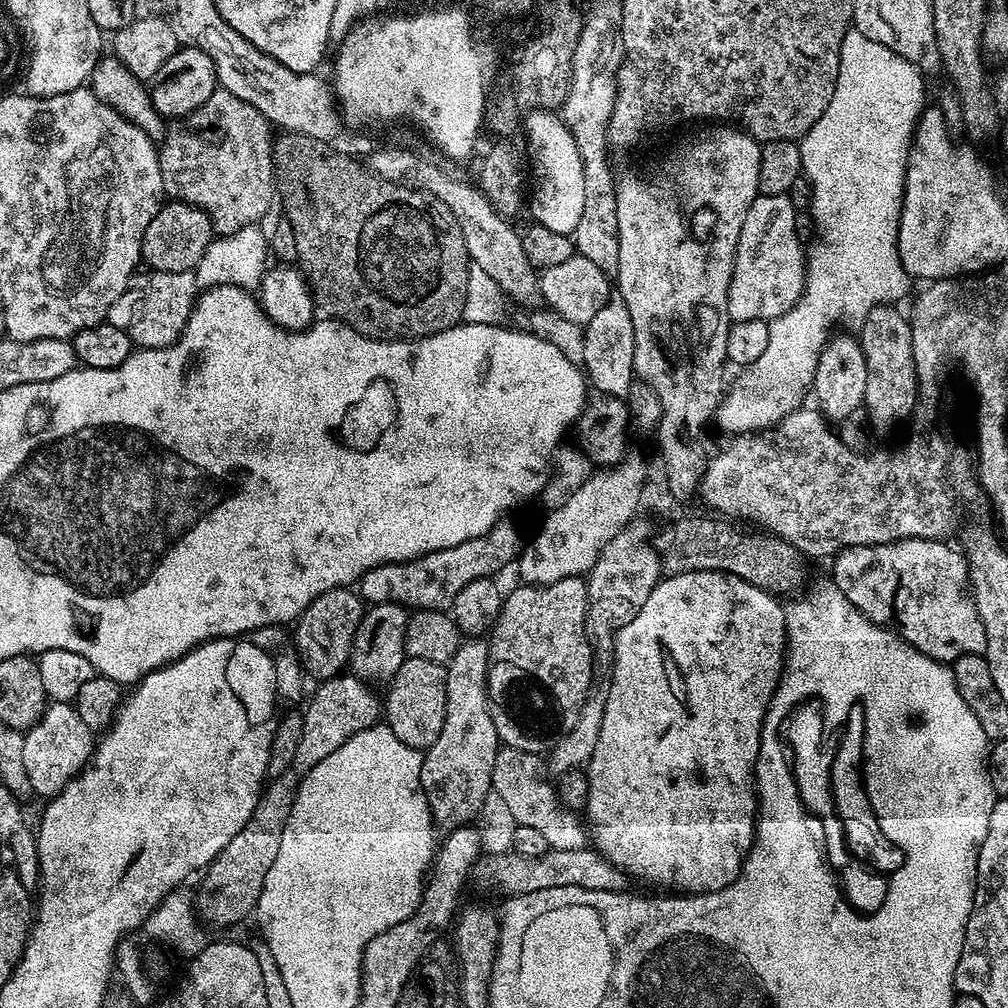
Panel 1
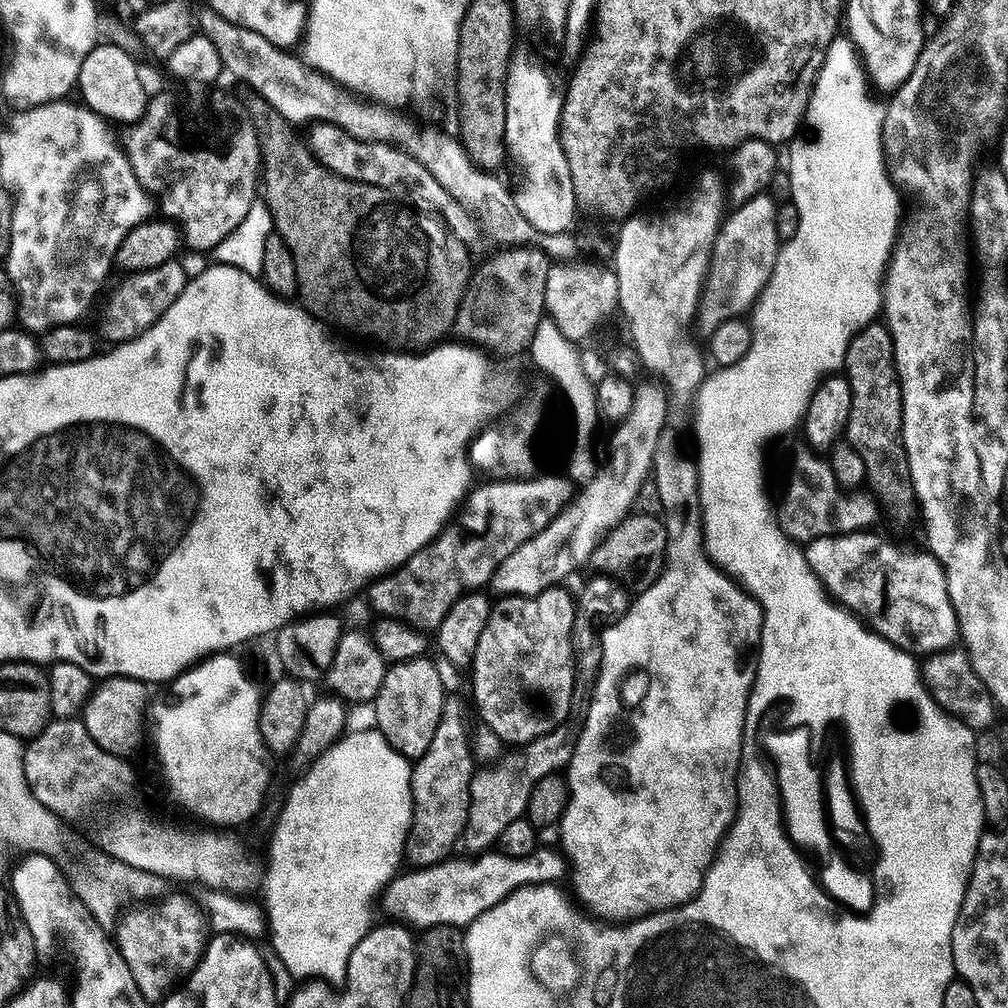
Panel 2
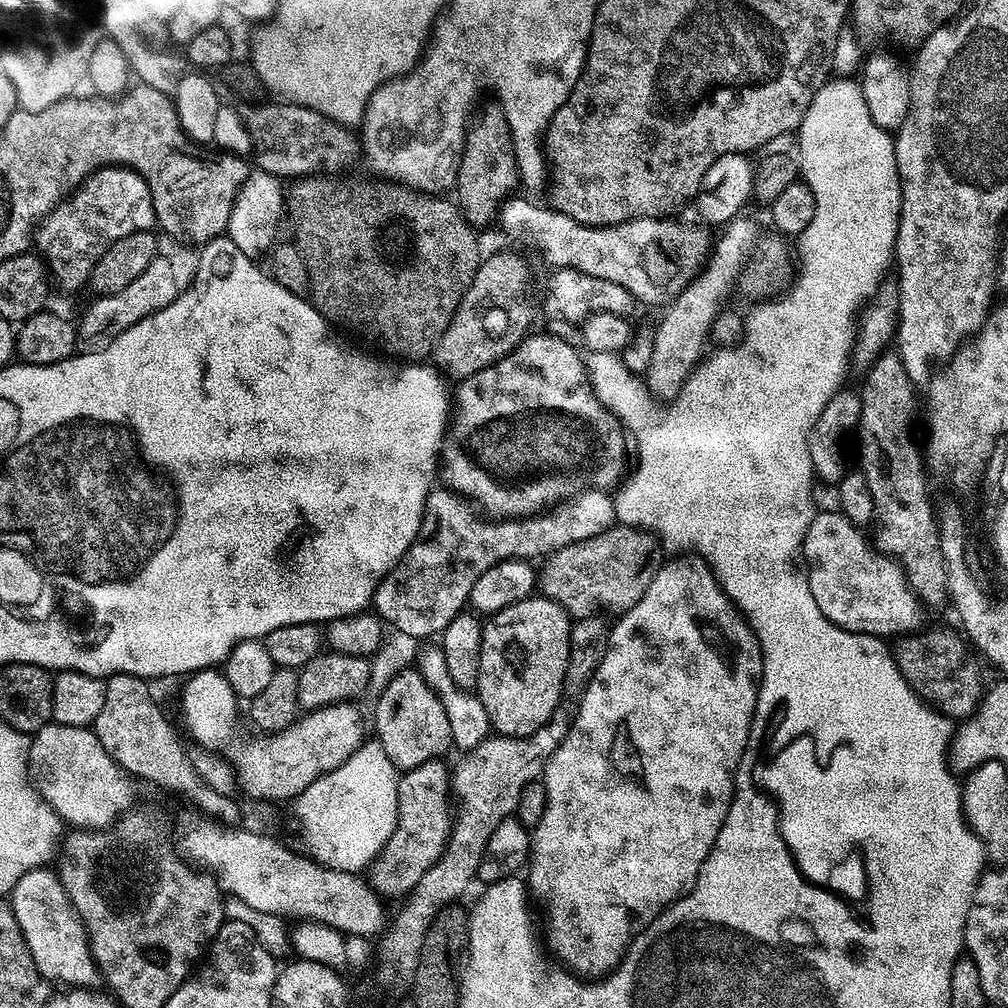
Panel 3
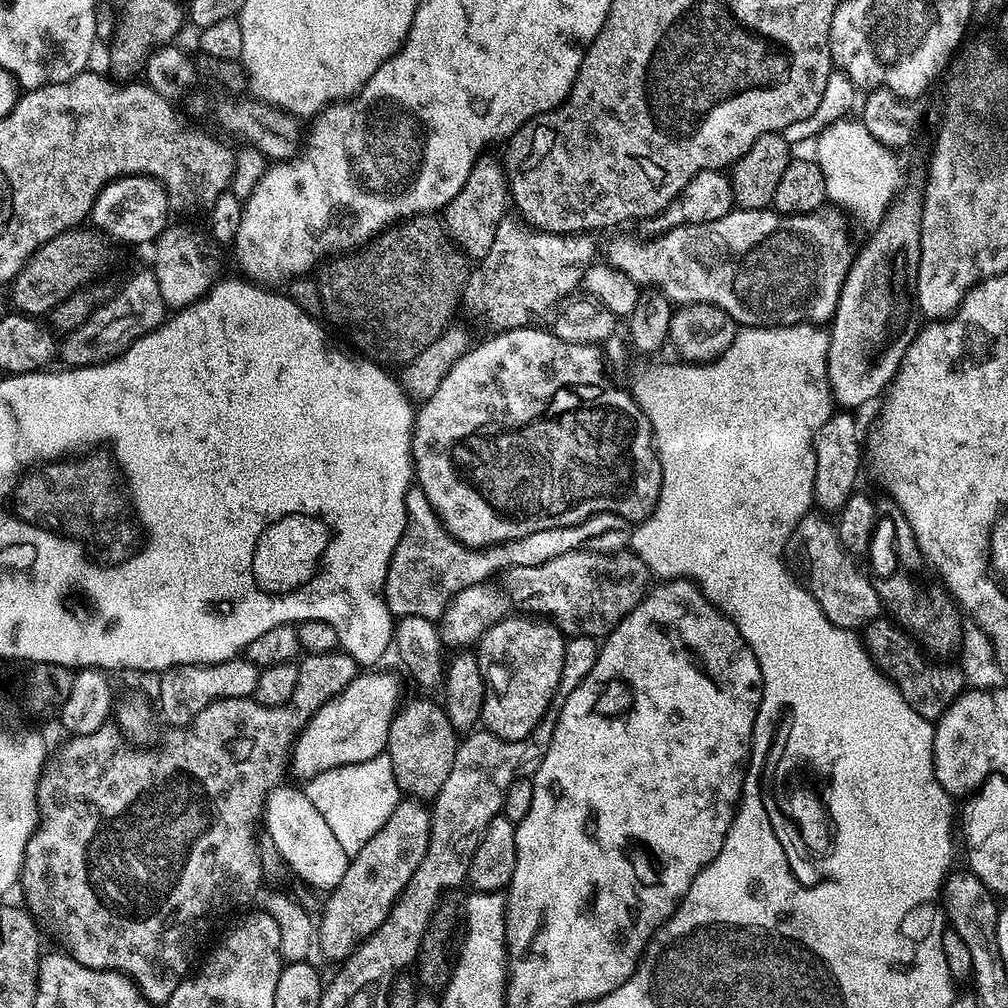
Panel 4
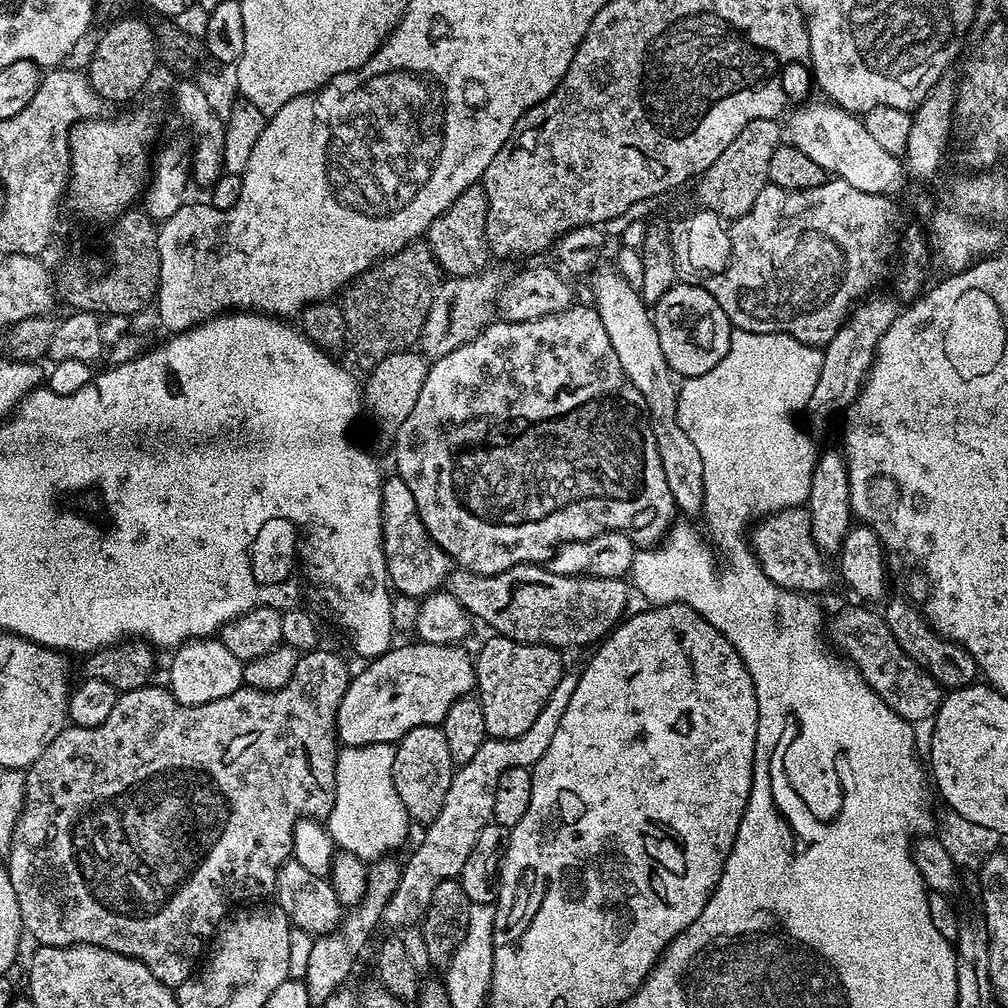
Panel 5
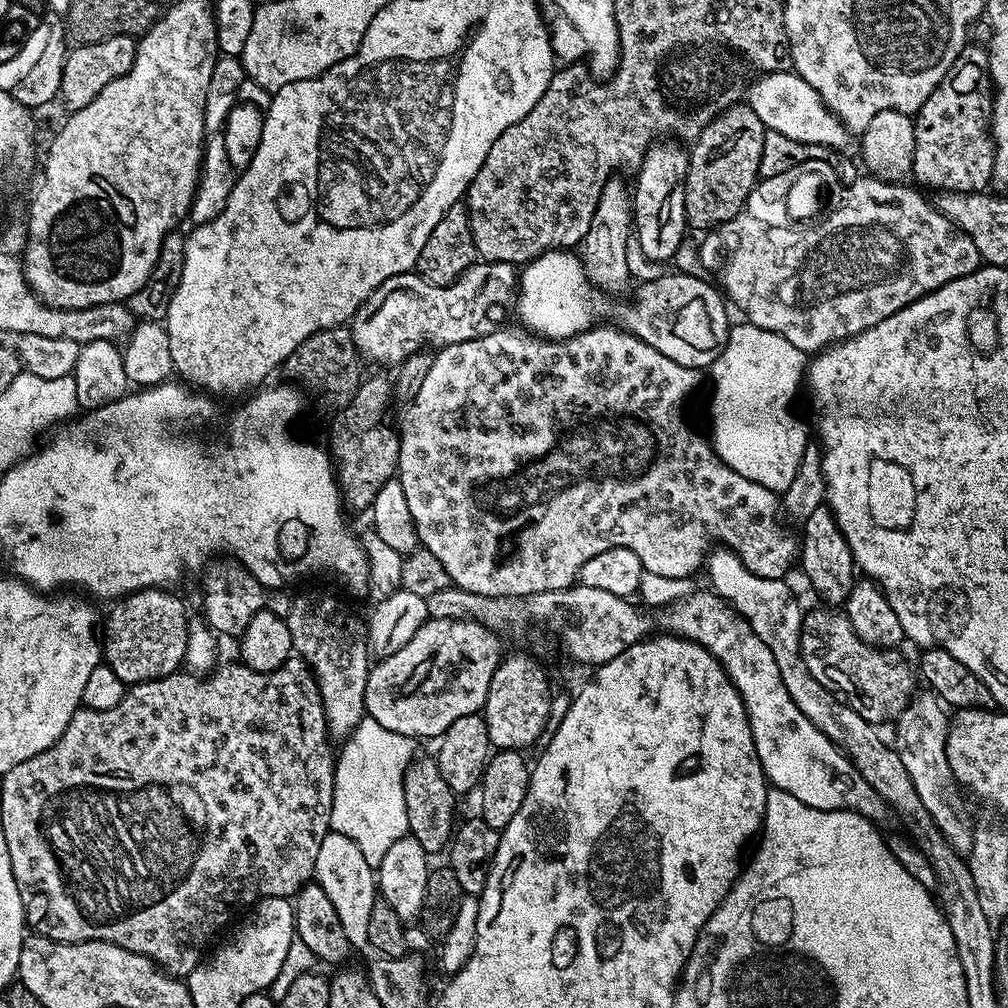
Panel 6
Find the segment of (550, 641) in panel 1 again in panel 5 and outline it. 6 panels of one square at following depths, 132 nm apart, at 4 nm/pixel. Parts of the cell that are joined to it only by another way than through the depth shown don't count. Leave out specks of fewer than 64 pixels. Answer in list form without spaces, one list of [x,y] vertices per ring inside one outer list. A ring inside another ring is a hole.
[[[495,634],[489,635],[489,640],[480,648],[480,653],[475,653],[474,663],[476,665],[476,688],[478,689],[478,699],[482,706],[482,718],[486,718],[486,730],[488,736],[494,740],[509,740],[510,738],[518,738],[522,734],[526,734],[526,730],[530,730],[530,726],[534,726],[534,718],[538,718],[538,714],[542,714],[542,710],[546,706],[546,698],[550,698],[554,686],[558,686],[558,678],[562,678],[566,664],[560,661],[561,653],[555,648],[551,648],[548,644],[523,644],[517,640],[511,640],[505,636]]]

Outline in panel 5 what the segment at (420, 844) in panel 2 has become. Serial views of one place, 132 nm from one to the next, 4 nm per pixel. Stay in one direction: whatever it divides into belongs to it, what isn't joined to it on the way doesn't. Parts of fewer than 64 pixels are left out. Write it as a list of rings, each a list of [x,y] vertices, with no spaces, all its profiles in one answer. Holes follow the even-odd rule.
[[[385,854],[369,863],[367,865],[368,881],[365,884],[365,894],[361,900],[354,905],[351,905],[343,913],[343,919],[339,923],[339,927],[335,931],[326,933],[324,935],[317,935],[313,939],[310,946],[310,958],[306,961],[306,974],[303,982],[308,991],[308,1002],[312,1006],[323,1006],[328,999],[336,992],[341,991],[345,987],[344,984],[348,980],[348,975],[352,972],[352,967],[356,964],[356,955],[363,950],[368,944],[368,939],[372,936],[372,931],[376,928],[376,923],[379,925],[384,919],[384,911],[390,902],[390,898],[394,894],[394,890],[400,881],[400,869],[402,867],[401,861],[395,860],[395,855]]]

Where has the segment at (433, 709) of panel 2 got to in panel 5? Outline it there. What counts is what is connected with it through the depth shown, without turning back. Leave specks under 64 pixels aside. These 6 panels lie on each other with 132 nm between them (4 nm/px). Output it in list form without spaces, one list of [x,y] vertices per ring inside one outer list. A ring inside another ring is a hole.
[[[427,724],[411,728],[403,738],[396,741],[394,747],[394,790],[406,810],[409,821],[416,823],[417,820],[420,826],[432,824],[442,810],[442,802],[446,802],[446,790],[450,790],[454,771],[443,727]]]

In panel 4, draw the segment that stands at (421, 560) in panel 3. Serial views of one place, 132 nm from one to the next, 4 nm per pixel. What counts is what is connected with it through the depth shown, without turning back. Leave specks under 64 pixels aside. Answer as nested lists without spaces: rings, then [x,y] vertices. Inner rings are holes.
[[[419,486],[409,487],[406,494],[406,526],[404,527],[404,533],[402,538],[398,538],[398,546],[394,546],[394,554],[390,558],[390,566],[388,567],[388,573],[386,574],[386,582],[384,583],[384,601],[388,604],[388,609],[392,611],[393,617],[399,618],[408,615],[421,615],[422,618],[430,619],[433,621],[439,621],[440,616],[446,610],[446,606],[454,599],[459,592],[466,590],[470,586],[475,584],[483,584],[491,581],[491,576],[499,577],[501,573],[514,566],[542,566],[542,562],[550,562],[552,558],[558,558],[562,554],[567,552],[601,552],[602,554],[610,554],[611,552],[625,551],[631,545],[632,542],[632,530],[633,525],[629,521],[624,520],[617,512],[599,512],[594,514],[590,518],[586,518],[581,524],[571,524],[570,526],[562,526],[561,528],[551,528],[550,530],[538,530],[538,534],[526,534],[526,538],[518,538],[517,540],[511,540],[505,544],[492,544],[488,548],[467,548],[462,542],[458,542],[449,534],[444,528],[444,523],[440,521],[436,516],[436,511],[430,506],[430,502],[426,498],[426,494],[419,488]]]

